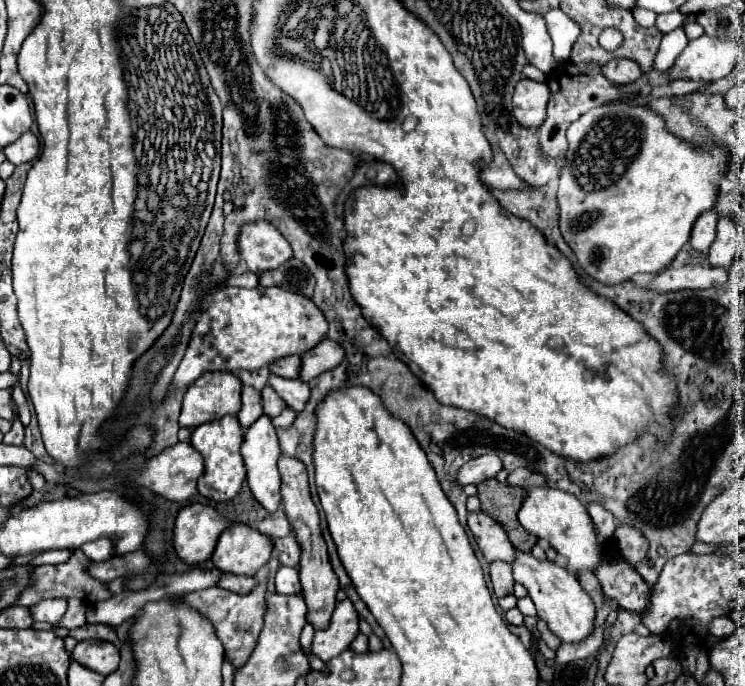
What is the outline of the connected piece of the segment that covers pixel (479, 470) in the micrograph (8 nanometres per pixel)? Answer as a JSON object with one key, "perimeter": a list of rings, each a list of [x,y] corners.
{"perimeter":[[[482,455],[482,457],[476,457],[468,463],[464,463],[460,467],[460,473],[458,473],[458,481],[462,487],[466,485],[480,485],[480,481],[486,481],[488,477],[494,477],[498,471],[502,469],[502,463],[496,455]]]}

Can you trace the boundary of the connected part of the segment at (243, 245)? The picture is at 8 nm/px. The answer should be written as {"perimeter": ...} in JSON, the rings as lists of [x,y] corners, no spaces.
{"perimeter":[[[252,221],[244,225],[238,243],[248,269],[258,275],[280,267],[292,257],[290,243],[266,221]]]}

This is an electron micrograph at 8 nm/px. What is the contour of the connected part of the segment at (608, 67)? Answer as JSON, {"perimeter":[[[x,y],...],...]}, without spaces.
{"perimeter":[[[614,59],[614,61],[608,61],[602,67],[602,73],[604,73],[604,77],[608,77],[608,81],[612,81],[616,85],[634,83],[642,75],[638,63],[636,61],[630,61],[630,59]]]}

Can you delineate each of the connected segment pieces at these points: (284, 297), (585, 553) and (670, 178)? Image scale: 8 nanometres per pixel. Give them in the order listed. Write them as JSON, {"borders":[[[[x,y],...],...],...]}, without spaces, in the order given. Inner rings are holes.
{"borders":[[[[222,287],[200,313],[184,359],[180,361],[170,391],[186,389],[204,371],[252,371],[272,365],[278,357],[304,355],[328,333],[328,321],[314,301],[280,287]]],[[[548,487],[530,489],[526,501],[522,503],[522,509],[518,511],[518,521],[526,531],[534,533],[538,539],[546,539],[556,549],[556,553],[566,557],[566,569],[574,575],[580,571],[596,571],[604,561],[592,519],[572,493]]],[[[614,101],[614,103],[600,105],[596,109],[590,109],[576,123],[572,123],[568,127],[566,137],[568,137],[568,151],[564,155],[564,167],[560,171],[560,187],[558,187],[560,231],[562,231],[564,239],[566,239],[566,243],[576,253],[582,269],[590,277],[594,277],[596,281],[606,283],[606,285],[614,285],[614,283],[626,281],[626,279],[630,279],[636,273],[658,273],[664,267],[668,267],[674,261],[676,253],[682,249],[682,245],[690,239],[690,231],[692,231],[696,219],[702,213],[714,209],[716,197],[720,193],[720,183],[722,183],[722,179],[726,179],[724,169],[728,169],[728,159],[722,153],[724,149],[720,149],[718,145],[716,145],[716,149],[696,149],[696,145],[688,145],[688,141],[680,141],[680,137],[668,133],[666,125],[664,125],[664,117],[660,117],[654,111],[650,111],[648,107],[632,105],[628,101]]]]}

